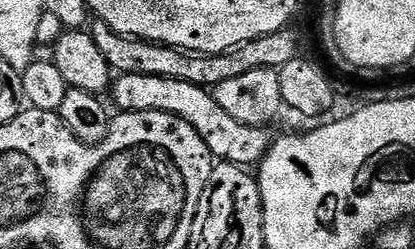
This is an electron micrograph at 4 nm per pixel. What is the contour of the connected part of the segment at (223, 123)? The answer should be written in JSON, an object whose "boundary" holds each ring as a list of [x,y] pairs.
{"boundary":[[[117,74],[111,86],[112,105],[124,112],[167,112],[171,116],[179,116],[203,136],[207,148],[214,159],[222,162],[233,162],[236,166],[253,168],[264,158],[271,145],[270,131],[263,126],[239,124],[239,120],[227,116],[219,104],[215,104],[212,93],[206,87],[196,86],[174,78],[159,76],[143,76],[142,74]]]}

